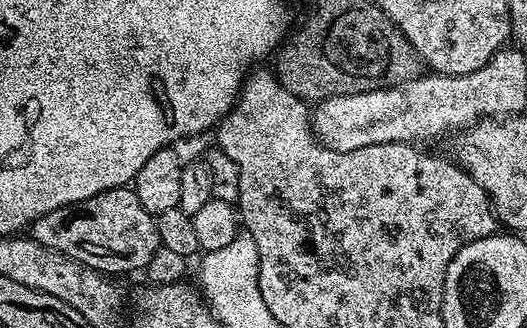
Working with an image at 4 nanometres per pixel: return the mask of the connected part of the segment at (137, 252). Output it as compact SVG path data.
M129 186L112 188L78 204L43 214L43 218L33 223L31 236L43 246L106 274L140 273L161 247L155 217L143 210L143 202L139 202L136 192Z

